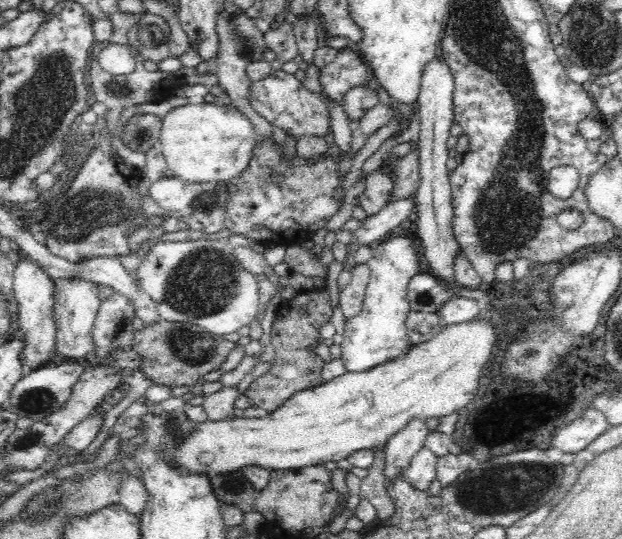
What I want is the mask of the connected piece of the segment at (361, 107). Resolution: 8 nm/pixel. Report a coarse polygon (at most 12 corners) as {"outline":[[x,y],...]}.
{"outline":[[375,80],[351,88],[342,102],[356,131],[362,116],[380,102]]}

